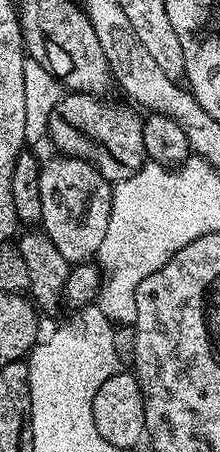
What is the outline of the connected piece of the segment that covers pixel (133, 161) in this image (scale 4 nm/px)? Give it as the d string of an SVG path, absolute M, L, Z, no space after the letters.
M70 92L63 95L59 104L52 110L48 140L58 147L59 153L81 157L83 155L83 132L84 135L94 138L98 143L94 148L95 157L93 156L93 159L100 165L100 171L105 180L111 182L127 180L135 176L143 164L147 163L144 150L144 130L142 129L143 117L125 103L113 108L104 101L105 99L92 96L88 92Z

